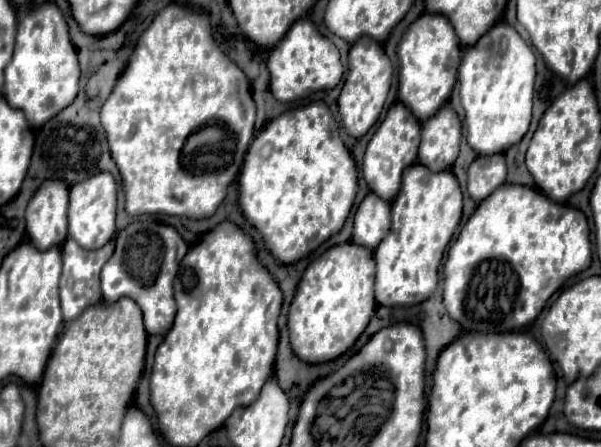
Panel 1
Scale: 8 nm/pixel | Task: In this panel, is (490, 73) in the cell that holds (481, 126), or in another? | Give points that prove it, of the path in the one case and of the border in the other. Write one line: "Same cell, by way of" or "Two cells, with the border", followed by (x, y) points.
Same cell, by way of (472, 116)

